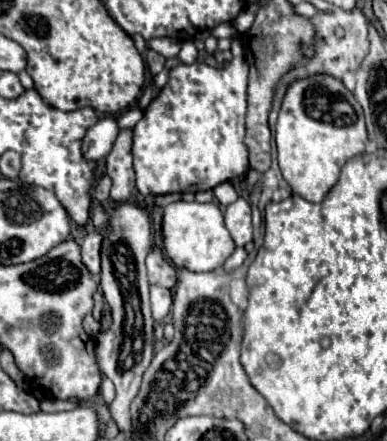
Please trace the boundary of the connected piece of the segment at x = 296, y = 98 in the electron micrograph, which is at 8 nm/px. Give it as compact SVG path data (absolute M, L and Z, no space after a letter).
M314 75L304 81L296 81L288 87L276 123L276 149L278 149L280 171L288 181L288 185L292 187L292 191L296 191L300 197L312 203L320 203L324 193L340 177L342 165L346 165L350 157L364 153L366 143L368 143L368 133L366 133L362 107L356 101L356 97L342 85L342 81L328 75Z

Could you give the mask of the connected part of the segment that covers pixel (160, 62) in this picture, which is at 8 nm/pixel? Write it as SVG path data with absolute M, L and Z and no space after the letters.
M150 49L150 51L146 53L146 63L148 63L148 67L150 67L150 73L156 75L156 73L160 73L160 71L164 69L166 59L164 59L160 53L156 53L156 51Z

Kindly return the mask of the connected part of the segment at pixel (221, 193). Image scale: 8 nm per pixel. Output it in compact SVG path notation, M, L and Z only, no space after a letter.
M229 181L219 184L218 187L214 187L214 195L216 195L216 199L222 205L230 205L232 201L238 199L238 193L234 191L234 186Z

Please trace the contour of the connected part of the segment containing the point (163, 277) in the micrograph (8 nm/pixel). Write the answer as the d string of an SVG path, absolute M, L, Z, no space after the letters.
M158 245L152 247L152 251L146 257L146 267L148 267L148 277L152 279L152 285L162 285L172 289L176 285L176 269L172 267L170 261L164 259L162 249Z

